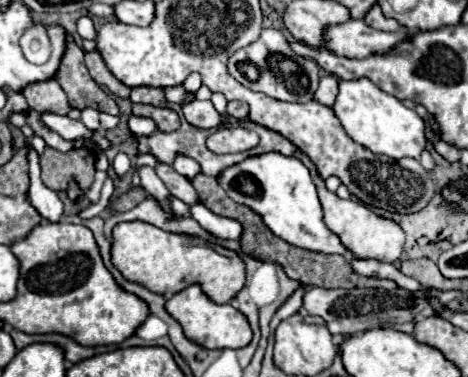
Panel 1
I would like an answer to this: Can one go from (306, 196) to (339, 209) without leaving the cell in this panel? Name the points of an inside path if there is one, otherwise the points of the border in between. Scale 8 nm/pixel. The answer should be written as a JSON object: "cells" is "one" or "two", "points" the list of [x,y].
{"cells":"two","points":[[294,155],[310,171],[312,182],[315,184],[318,193],[319,203],[322,205],[324,224],[338,236],[343,247],[346,247],[348,254]]}

